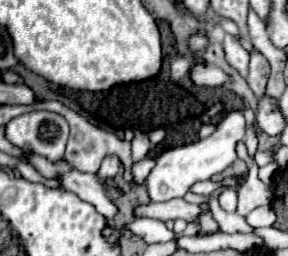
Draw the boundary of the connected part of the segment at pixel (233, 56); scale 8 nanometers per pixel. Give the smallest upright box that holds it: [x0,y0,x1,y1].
[224,35,250,77]

